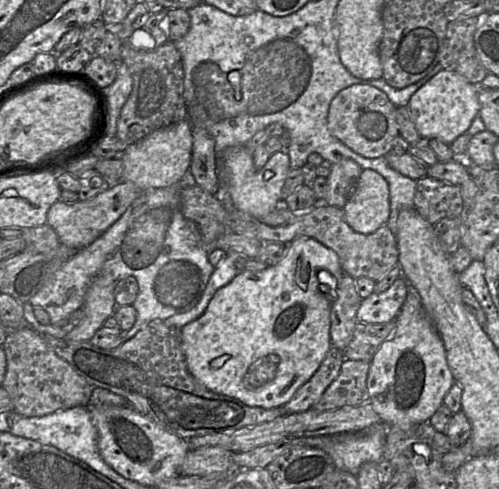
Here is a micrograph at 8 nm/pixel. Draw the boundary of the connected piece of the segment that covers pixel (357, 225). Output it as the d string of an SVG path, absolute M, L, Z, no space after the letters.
M364 169L343 211L346 222L355 232L371 234L386 225L390 216L387 181L378 172Z

